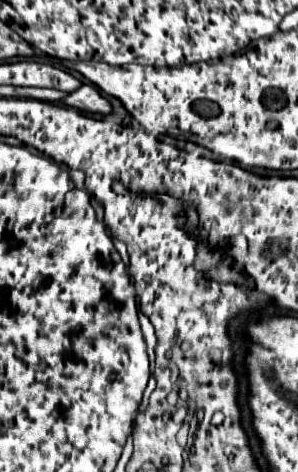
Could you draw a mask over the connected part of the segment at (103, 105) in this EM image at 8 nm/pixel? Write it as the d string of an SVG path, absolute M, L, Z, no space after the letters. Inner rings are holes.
M82 85L80 89L68 93L64 99L62 99L64 105L68 107L76 107L84 113L102 113L102 115L108 115L112 111L110 103L100 95L100 91L94 87L94 85Z

